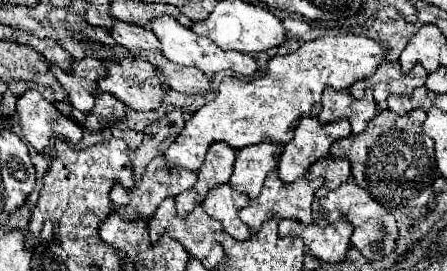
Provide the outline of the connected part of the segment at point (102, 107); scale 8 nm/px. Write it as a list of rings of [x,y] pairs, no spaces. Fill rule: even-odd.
[[[100,93],[100,97],[96,97],[96,109],[92,113],[88,113],[88,115],[86,113],[80,113],[70,103],[56,103],[56,107],[58,107],[58,111],[62,115],[70,117],[80,127],[92,129],[92,131],[106,129],[114,121],[126,119],[126,105],[122,101],[116,101],[116,97],[112,97],[108,93]]]

